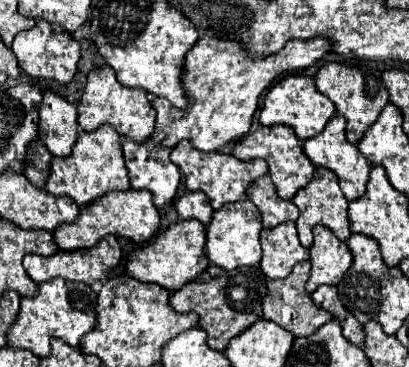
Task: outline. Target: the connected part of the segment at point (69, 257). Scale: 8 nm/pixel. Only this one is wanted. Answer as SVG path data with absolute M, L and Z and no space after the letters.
M106 236L98 242L98 246L90 248L90 250L72 250L72 252L64 252L60 250L58 254L54 256L48 256L48 258L42 258L42 256L36 256L36 254L28 254L24 258L24 268L28 272L28 276L36 282L36 284L42 284L42 282L48 282L52 278L64 278L64 280L76 280L76 282L84 282L84 284L94 284L98 280L106 280L108 274L120 266L122 262L122 246L118 242L116 236Z

